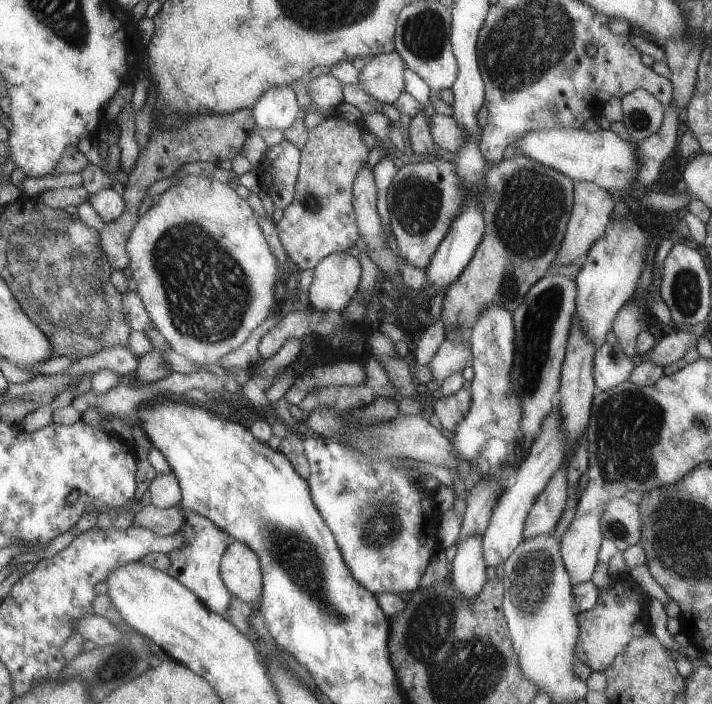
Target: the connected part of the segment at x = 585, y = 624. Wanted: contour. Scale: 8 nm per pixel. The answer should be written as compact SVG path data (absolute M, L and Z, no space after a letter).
M628 573L624 575L612 575L610 588L606 592L600 592L600 598L596 605L588 611L578 611L576 620L579 620L579 643L576 644L576 654L580 661L586 664L592 671L604 671L611 667L612 660L626 652L628 642L634 636L640 636L648 631L648 626L642 624L640 616L640 604L649 604L652 598L641 591Z

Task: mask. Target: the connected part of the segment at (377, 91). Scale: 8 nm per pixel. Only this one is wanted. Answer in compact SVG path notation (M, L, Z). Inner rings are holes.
M396 50L374 56L367 61L358 80L358 86L381 103L393 104L405 91L406 62Z

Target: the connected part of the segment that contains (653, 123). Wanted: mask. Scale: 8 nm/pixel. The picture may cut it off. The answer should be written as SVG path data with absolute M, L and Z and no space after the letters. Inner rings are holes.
M637 89L621 99L622 123L633 142L650 138L660 130L667 108L650 92Z

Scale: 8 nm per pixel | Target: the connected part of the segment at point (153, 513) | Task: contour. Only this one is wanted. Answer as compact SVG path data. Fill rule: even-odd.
M145 502L144 506L134 516L133 526L144 526L158 536L167 536L182 531L185 524L183 510L169 507L159 509Z

